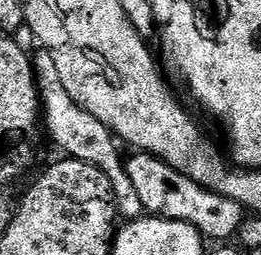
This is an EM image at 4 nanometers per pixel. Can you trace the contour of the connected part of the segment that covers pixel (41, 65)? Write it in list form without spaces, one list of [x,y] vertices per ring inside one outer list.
[[[39,50],[38,55],[33,56],[33,66],[36,72],[37,91],[40,94],[41,108],[42,108],[42,123],[46,125],[49,137],[53,143],[61,150],[67,158],[86,161],[87,164],[94,165],[95,168],[101,169],[110,177],[113,203],[116,204],[117,218],[123,222],[132,222],[136,219],[145,216],[145,209],[142,201],[139,200],[138,193],[135,192],[134,181],[131,181],[125,160],[121,159],[118,151],[119,146],[115,136],[108,127],[101,124],[100,121],[93,114],[82,110],[68,93],[66,93],[65,86],[62,85],[62,79],[58,74],[57,65],[54,64],[54,59],[50,57],[48,51]]]

